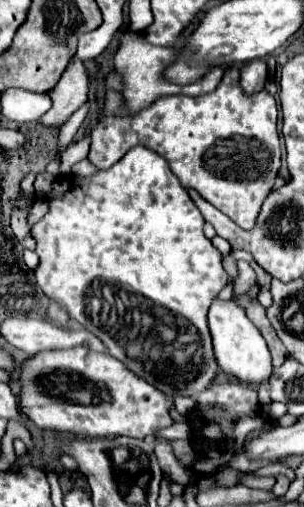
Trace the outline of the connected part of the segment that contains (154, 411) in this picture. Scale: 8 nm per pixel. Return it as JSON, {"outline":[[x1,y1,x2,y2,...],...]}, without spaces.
{"outline":[[87,347,41,351,21,371,21,407,41,429,79,437,129,435,145,439,175,423,171,417,171,401,165,393,107,353,95,353]]}

